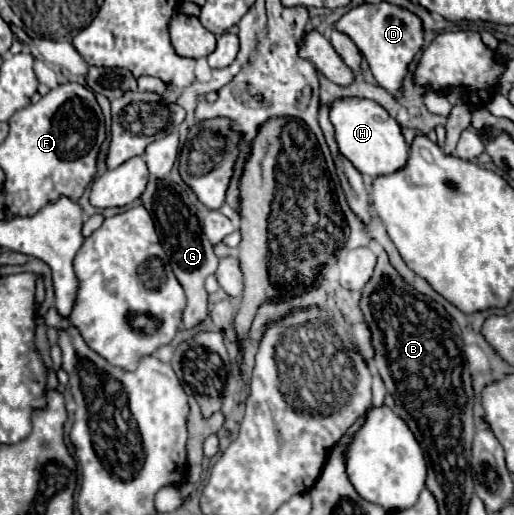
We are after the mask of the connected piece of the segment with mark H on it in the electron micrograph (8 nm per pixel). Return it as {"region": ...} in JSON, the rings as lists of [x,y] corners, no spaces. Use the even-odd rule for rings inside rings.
{"region":[[[359,97],[335,99],[329,109],[333,127],[337,133],[339,151],[363,173],[363,175],[387,175],[401,169],[407,163],[409,147],[401,135],[399,123],[375,101]]]}

